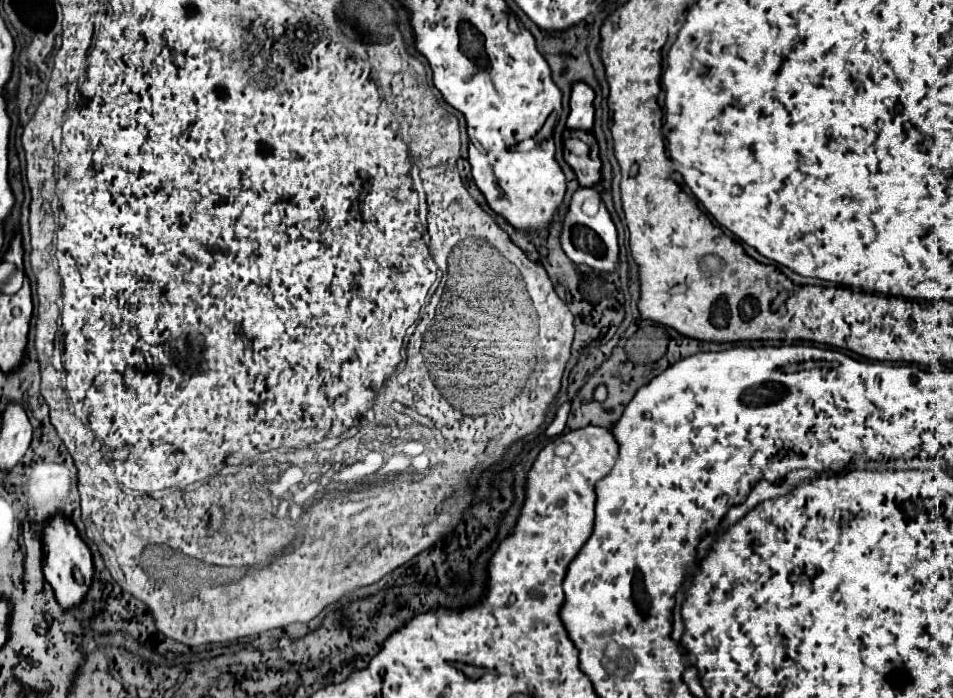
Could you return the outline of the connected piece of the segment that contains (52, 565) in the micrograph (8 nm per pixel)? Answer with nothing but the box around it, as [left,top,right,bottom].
[43,514,93,610]

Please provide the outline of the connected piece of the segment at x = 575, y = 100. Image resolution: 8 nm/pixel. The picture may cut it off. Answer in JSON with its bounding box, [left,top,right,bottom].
[566,82,595,130]

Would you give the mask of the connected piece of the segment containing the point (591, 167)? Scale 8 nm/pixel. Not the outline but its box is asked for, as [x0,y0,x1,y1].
[563,132,601,186]

